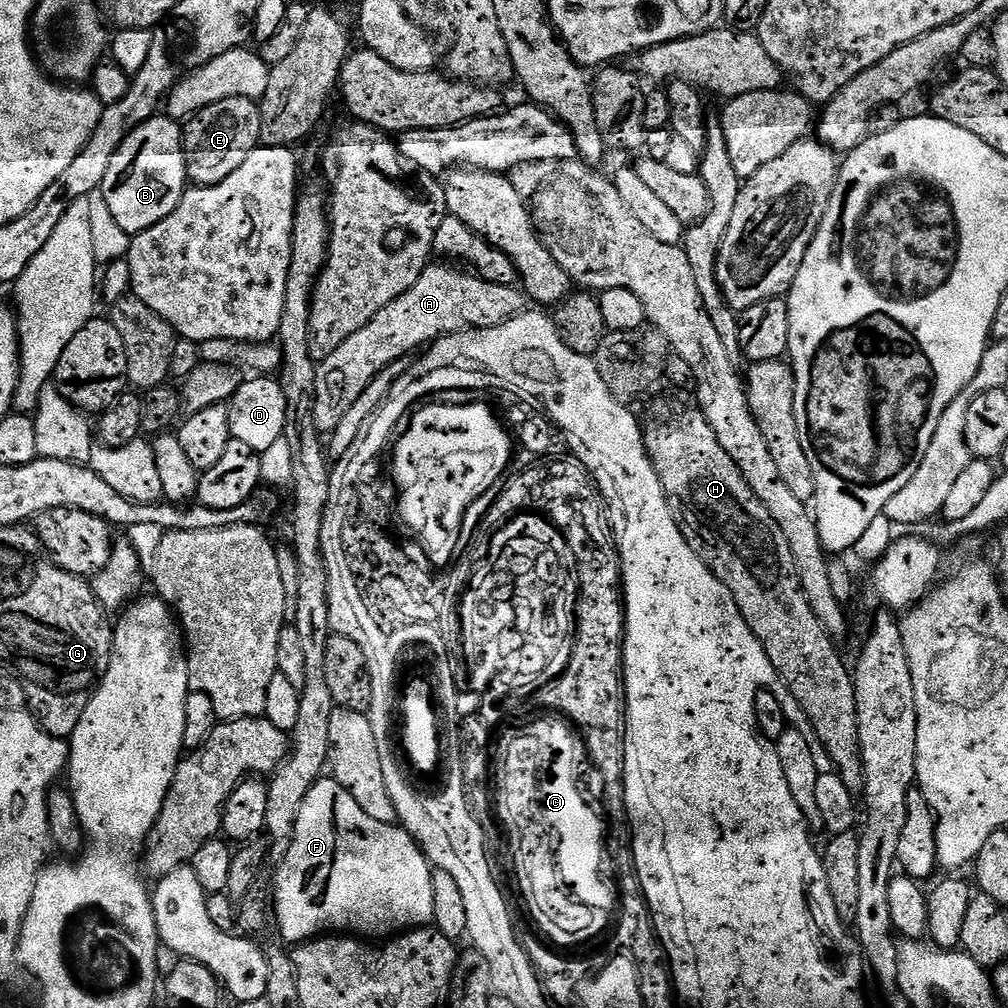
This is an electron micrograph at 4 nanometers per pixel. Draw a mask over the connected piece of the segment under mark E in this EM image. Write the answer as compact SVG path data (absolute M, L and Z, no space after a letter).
M246 97L225 98L220 102L214 102L213 105L206 106L192 116L183 125L182 131L189 181L196 186L217 184L230 178L230 174L234 174L234 170L238 170L238 166L242 166L242 162L246 162L249 152L254 151L260 144L260 105L257 101L248 100Z

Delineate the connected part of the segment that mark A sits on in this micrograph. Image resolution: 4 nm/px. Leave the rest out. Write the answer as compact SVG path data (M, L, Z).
M448 262L429 263L418 282L414 282L406 294L394 298L390 306L378 310L378 314L374 314L374 318L370 318L358 334L350 334L350 338L346 338L346 342L330 354L330 358L319 361L314 422L321 433L331 434L338 422L342 422L346 410L354 406L362 390L366 390L366 386L370 386L376 375L390 366L390 362L411 357L415 348L423 349L443 337L455 336L457 332L498 326L525 311L525 308L526 296L519 287L507 288L486 282L475 272Z

